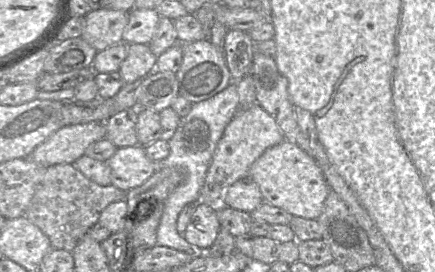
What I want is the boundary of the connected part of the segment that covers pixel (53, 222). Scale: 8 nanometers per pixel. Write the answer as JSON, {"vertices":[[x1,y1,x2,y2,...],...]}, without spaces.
{"vertices":[[73,164,49,166,24,213,49,239,52,249,71,252,88,230,98,222,100,213,111,203,123,200,126,192,110,184,100,186,86,178]]}

